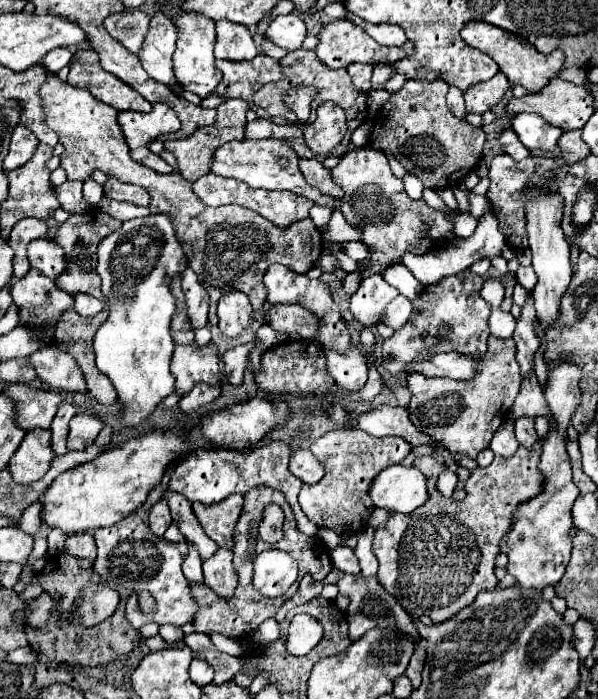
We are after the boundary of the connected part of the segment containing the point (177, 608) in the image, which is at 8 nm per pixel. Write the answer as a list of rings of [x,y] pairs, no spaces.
[[[129,514],[127,518],[119,520],[117,524],[109,526],[109,528],[97,528],[93,532],[93,538],[95,538],[95,544],[97,544],[97,560],[93,562],[93,570],[105,578],[107,582],[119,582],[123,588],[129,588],[129,590],[142,591],[147,590],[155,600],[157,600],[157,606],[151,614],[127,614],[127,620],[133,628],[141,628],[143,624],[147,622],[155,622],[155,624],[173,624],[173,626],[183,626],[187,622],[191,622],[195,618],[195,600],[191,596],[191,588],[189,588],[189,582],[185,580],[183,572],[181,572],[181,564],[187,556],[187,544],[171,544],[167,542],[165,538],[161,536],[153,536],[153,532],[149,530],[149,526],[137,516],[137,514]]]

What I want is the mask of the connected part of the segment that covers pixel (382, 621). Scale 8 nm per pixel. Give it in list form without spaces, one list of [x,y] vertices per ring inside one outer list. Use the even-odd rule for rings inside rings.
[[[343,574],[341,580],[335,584],[325,584],[323,586],[323,596],[327,600],[335,600],[337,594],[345,594],[345,596],[351,596],[351,604],[347,608],[347,622],[349,622],[349,640],[355,642],[359,640],[367,630],[371,630],[373,626],[379,626],[379,628],[397,628],[397,630],[403,630],[403,632],[409,632],[409,634],[417,634],[417,628],[415,624],[409,620],[409,614],[399,606],[399,602],[387,594],[381,584],[377,582],[377,578],[363,578],[359,574]]]

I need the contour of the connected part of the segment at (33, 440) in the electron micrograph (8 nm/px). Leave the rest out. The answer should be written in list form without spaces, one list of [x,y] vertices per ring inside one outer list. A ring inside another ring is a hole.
[[[35,428],[25,434],[21,446],[9,460],[9,472],[17,484],[31,484],[45,476],[51,460],[51,432]]]

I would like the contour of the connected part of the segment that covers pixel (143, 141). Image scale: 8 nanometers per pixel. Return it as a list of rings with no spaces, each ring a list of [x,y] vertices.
[[[153,104],[153,110],[147,114],[119,112],[119,126],[125,132],[129,148],[139,148],[147,146],[161,134],[177,132],[181,122],[167,104]]]

